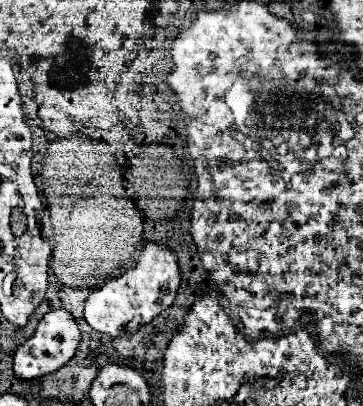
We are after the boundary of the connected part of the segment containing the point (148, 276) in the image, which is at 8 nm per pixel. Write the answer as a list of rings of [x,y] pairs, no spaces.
[[[147,241],[139,253],[139,259],[135,263],[135,267],[127,269],[123,275],[107,279],[101,287],[93,289],[85,301],[85,321],[101,333],[107,333],[111,337],[119,337],[125,331],[135,331],[141,323],[149,323],[155,315],[159,315],[161,311],[165,311],[173,301],[175,301],[175,293],[177,287],[181,283],[181,269],[179,269],[179,261],[175,257],[175,251],[171,247],[167,247],[161,241]]]

